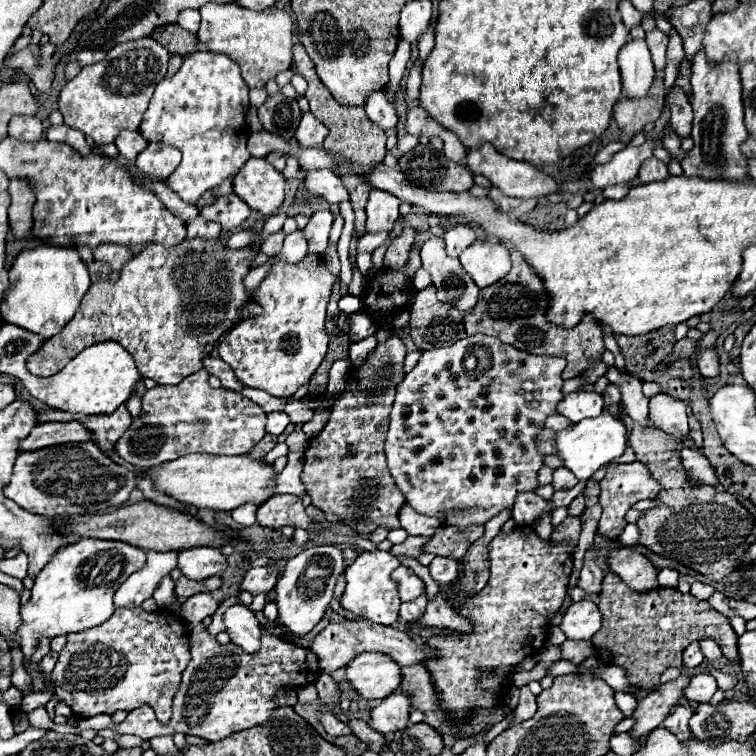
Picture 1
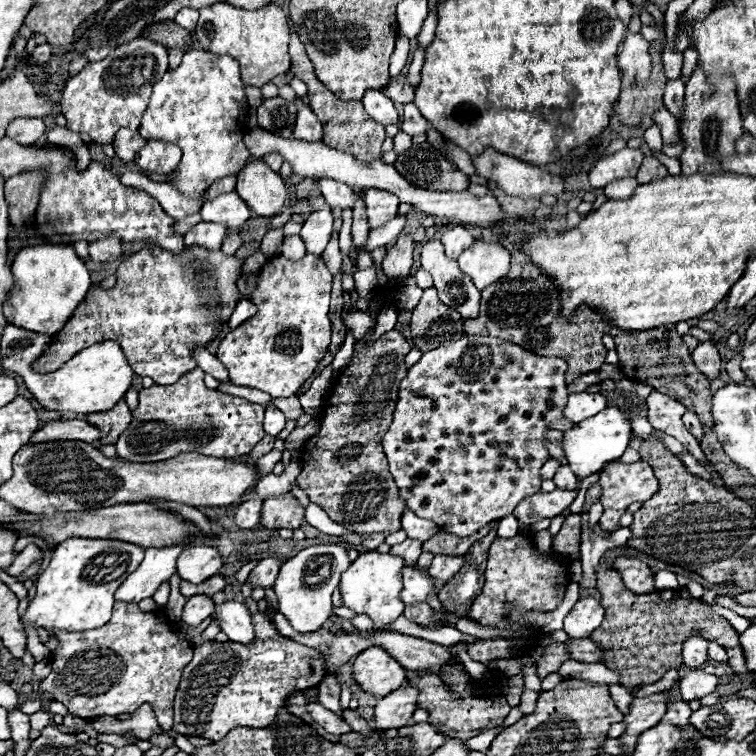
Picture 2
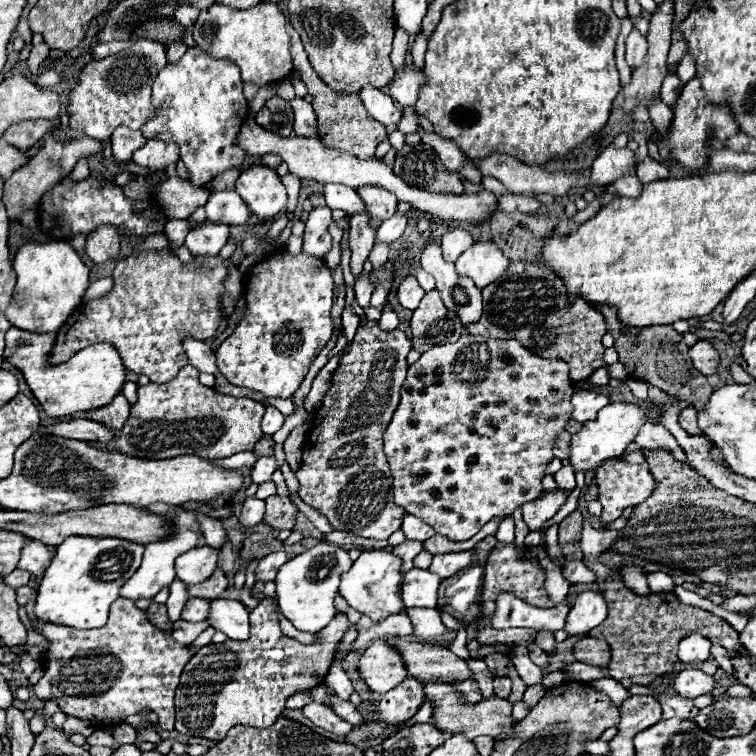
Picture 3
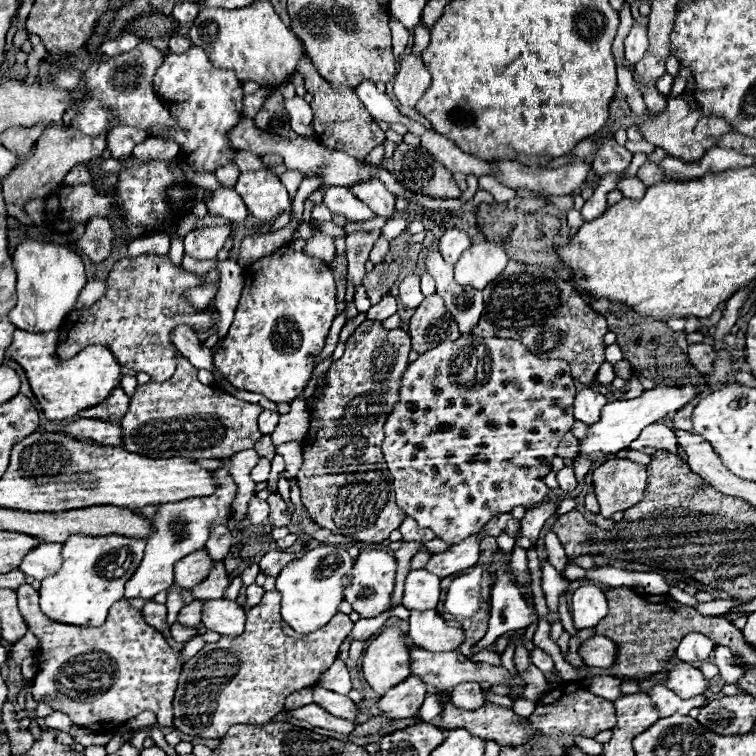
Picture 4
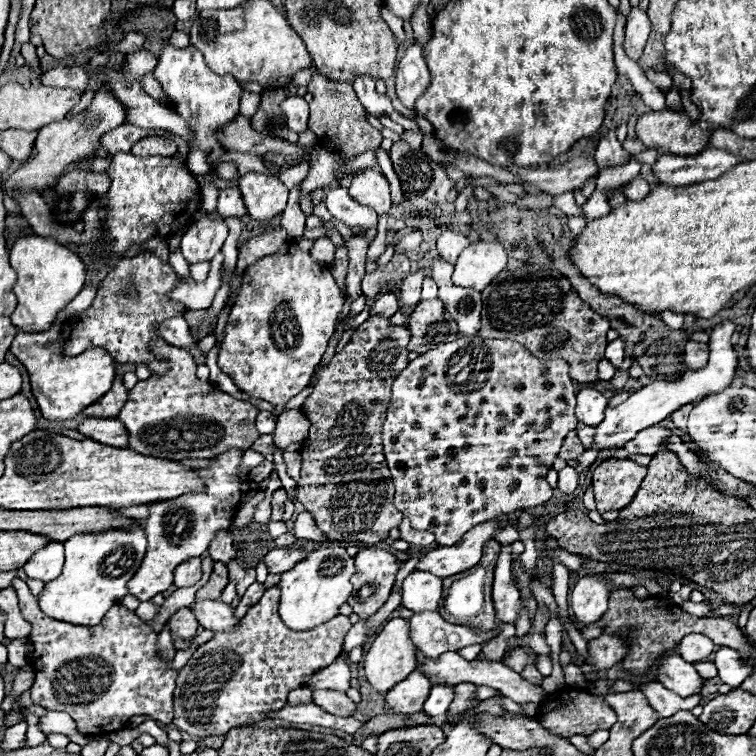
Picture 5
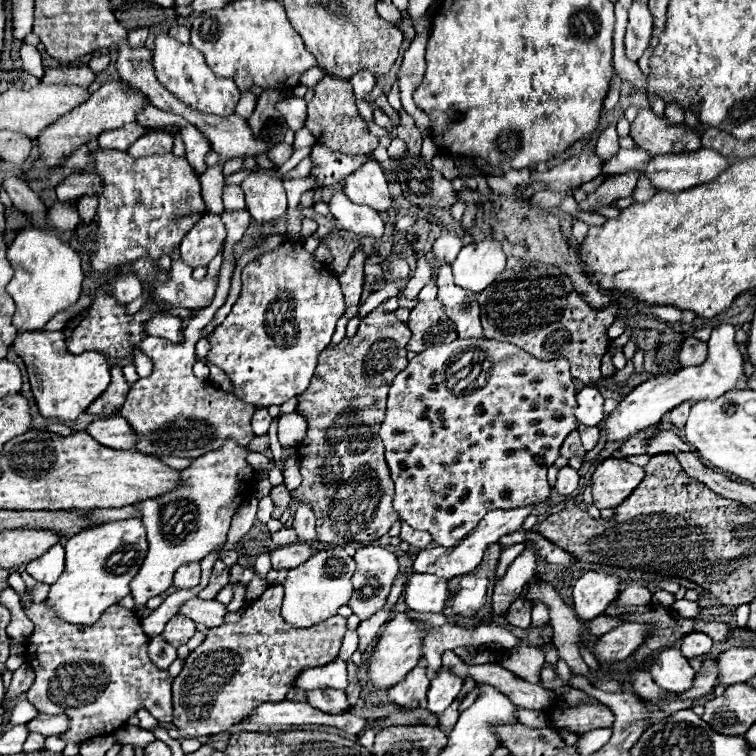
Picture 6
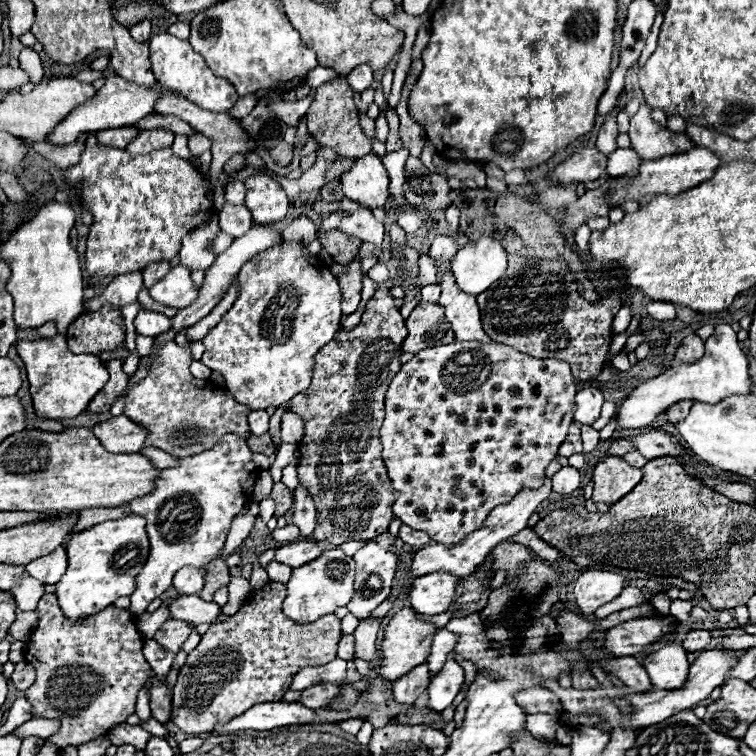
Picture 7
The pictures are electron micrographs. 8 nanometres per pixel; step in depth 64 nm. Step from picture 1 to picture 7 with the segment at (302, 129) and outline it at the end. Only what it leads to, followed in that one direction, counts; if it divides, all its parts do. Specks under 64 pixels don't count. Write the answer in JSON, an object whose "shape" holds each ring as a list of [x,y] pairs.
{"shape":[[[304,98],[304,100],[294,100],[294,102],[270,102],[268,106],[288,124],[288,126],[298,126],[300,120],[306,116],[308,106],[310,106],[312,98]]]}

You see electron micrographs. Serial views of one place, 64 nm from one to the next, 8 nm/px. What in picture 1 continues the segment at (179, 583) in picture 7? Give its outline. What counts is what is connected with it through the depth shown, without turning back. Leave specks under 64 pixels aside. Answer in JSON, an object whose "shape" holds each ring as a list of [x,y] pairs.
{"shape":[[[196,546],[178,552],[178,568],[190,580],[204,580],[222,574],[228,568],[228,562],[218,548]]]}

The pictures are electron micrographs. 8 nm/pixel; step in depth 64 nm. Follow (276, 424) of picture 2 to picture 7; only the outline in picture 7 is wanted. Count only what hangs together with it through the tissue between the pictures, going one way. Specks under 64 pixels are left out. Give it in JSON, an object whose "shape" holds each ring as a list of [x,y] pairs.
{"shape":[[[256,410],[248,416],[248,422],[250,422],[250,434],[252,436],[264,436],[268,432],[270,416],[266,414],[266,410]]]}

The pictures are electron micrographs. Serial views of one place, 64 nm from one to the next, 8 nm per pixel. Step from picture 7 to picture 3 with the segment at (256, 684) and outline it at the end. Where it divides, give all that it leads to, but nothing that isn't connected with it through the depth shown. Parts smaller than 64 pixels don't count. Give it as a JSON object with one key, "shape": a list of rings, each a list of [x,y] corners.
{"shape":[[[264,598],[254,610],[250,610],[250,638],[242,642],[226,640],[220,644],[208,644],[202,646],[192,660],[186,664],[180,686],[176,690],[176,730],[184,736],[198,736],[208,740],[222,740],[228,730],[236,724],[252,726],[252,728],[266,728],[272,726],[272,722],[282,714],[286,708],[286,700],[302,690],[310,690],[318,684],[322,684],[332,660],[334,650],[338,642],[342,640],[346,628],[350,626],[348,618],[344,614],[336,614],[332,622],[318,632],[318,638],[314,644],[300,644],[288,636],[284,636],[278,628],[278,606]]]}

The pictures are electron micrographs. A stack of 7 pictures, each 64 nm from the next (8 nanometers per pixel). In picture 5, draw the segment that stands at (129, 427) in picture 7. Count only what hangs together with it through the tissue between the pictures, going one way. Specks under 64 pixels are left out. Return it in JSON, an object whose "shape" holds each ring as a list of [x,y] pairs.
{"shape":[[[86,418],[76,428],[86,438],[92,438],[100,444],[114,446],[114,448],[126,448],[128,446],[128,434],[124,424],[118,418]]]}

